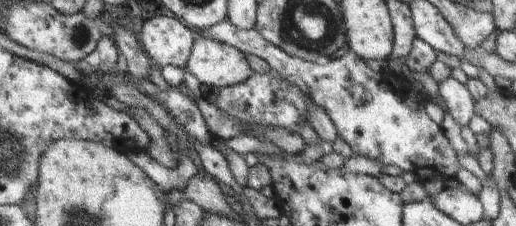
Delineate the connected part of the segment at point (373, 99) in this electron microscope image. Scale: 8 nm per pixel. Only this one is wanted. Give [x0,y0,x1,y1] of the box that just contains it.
[202,17,460,181]

